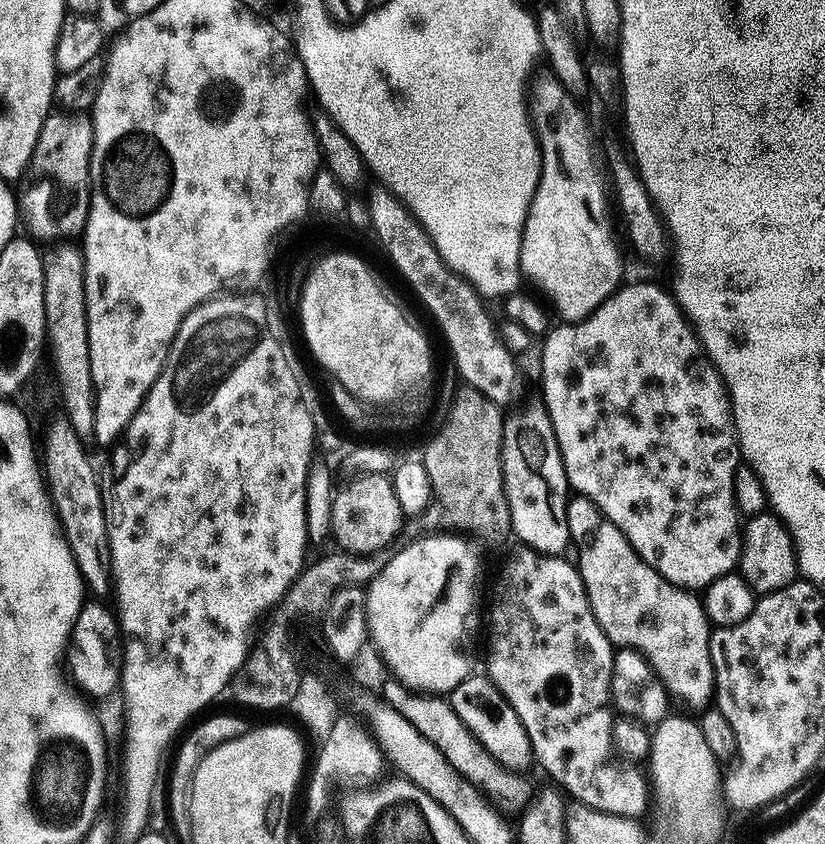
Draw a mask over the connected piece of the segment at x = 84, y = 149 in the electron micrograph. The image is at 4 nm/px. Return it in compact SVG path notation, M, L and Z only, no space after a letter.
M49 114L47 118L44 120L44 125L42 126L42 130L38 134L38 140L36 145L32 150L32 156L28 159L28 165L24 169L22 173L22 179L19 181L18 186L20 186L20 194L18 190L18 195L15 197L16 199L16 214L18 217L18 224L21 229L25 228L27 239L35 242L37 245L45 246L44 244L48 244L47 246L56 246L61 242L68 242L71 236L76 235L76 237L83 233L84 231L84 223L86 222L86 218L88 217L88 159L90 158L90 154L92 153L92 130L91 125L87 119L83 120L83 115L80 114L59 114L60 116L56 116L56 114Z

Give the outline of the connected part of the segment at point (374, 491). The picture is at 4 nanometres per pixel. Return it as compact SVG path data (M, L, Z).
M357 475L347 481L344 489L332 497L331 539L336 539L341 549L353 554L380 554L380 551L400 532L400 523L406 520L403 510L394 498L391 479L387 475Z

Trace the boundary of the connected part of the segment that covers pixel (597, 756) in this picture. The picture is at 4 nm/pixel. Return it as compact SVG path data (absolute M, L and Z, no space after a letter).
M529 546L518 548L501 566L492 588L492 605L488 608L486 675L504 695L514 714L518 714L532 743L535 763L548 771L553 785L559 786L569 797L572 795L573 801L615 816L632 816L632 804L640 800L641 773L620 776L621 765L612 764L614 712L610 707L608 686L612 681L614 646L590 610L579 567L563 555L548 556Z

